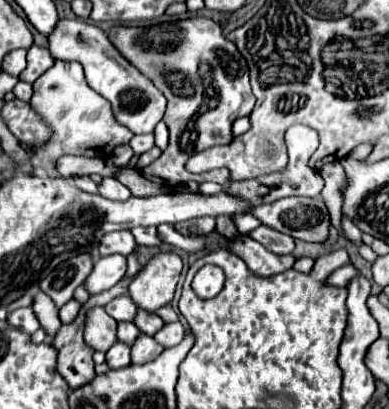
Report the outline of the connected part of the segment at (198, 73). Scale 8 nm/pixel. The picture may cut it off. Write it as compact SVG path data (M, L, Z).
M191 17L153 27L115 25L107 35L117 51L147 75L167 97L167 113L163 121L169 127L169 147L143 171L143 177L155 177L151 181L167 187L189 181L215 181L225 185L231 177L229 169L213 169L193 175L185 169L185 161L207 147L229 145L233 141L233 121L253 111L255 97L249 85L249 69L239 49L223 37L221 27L209 17Z

